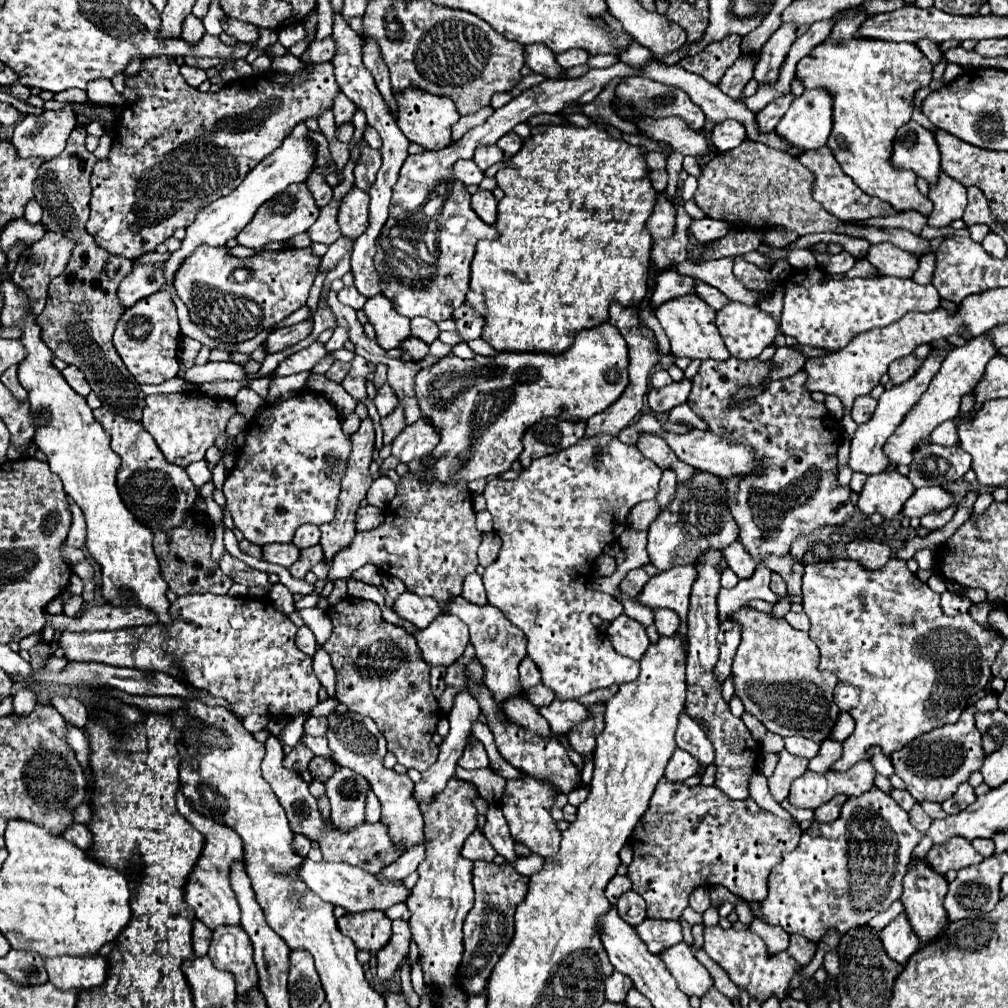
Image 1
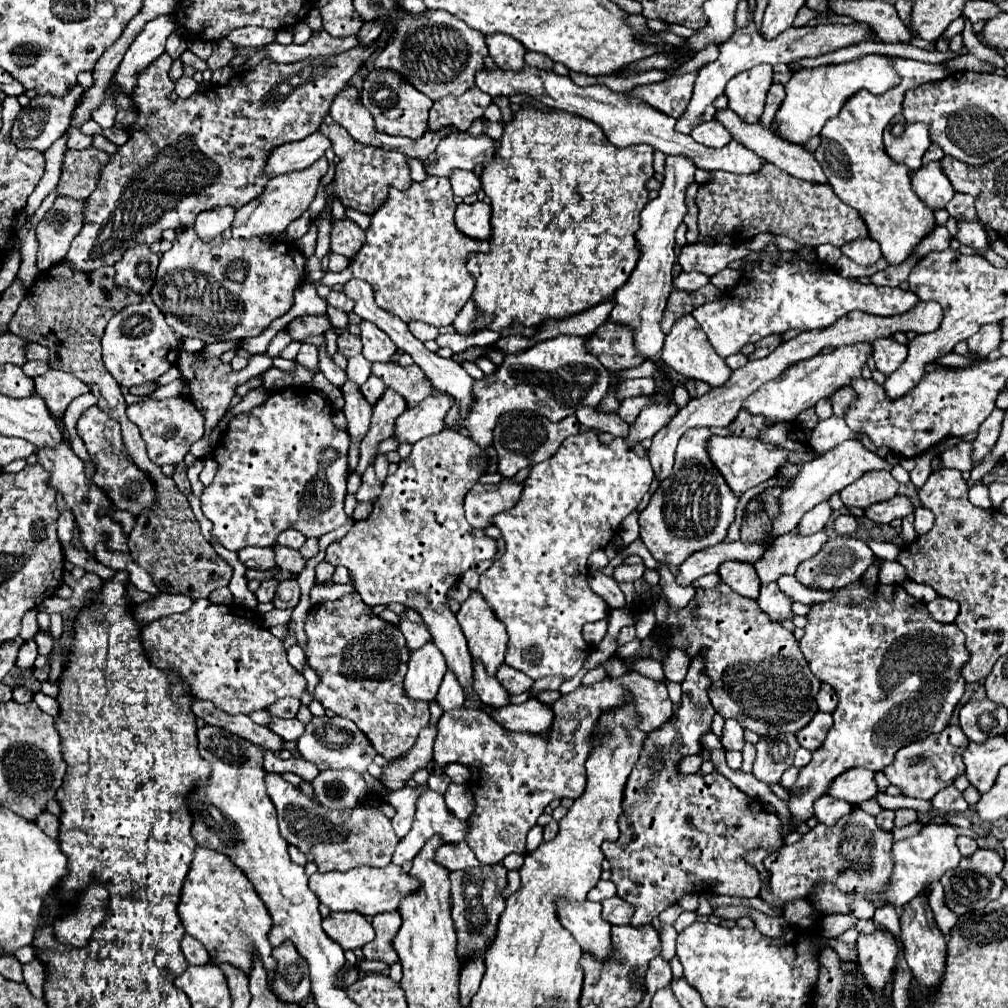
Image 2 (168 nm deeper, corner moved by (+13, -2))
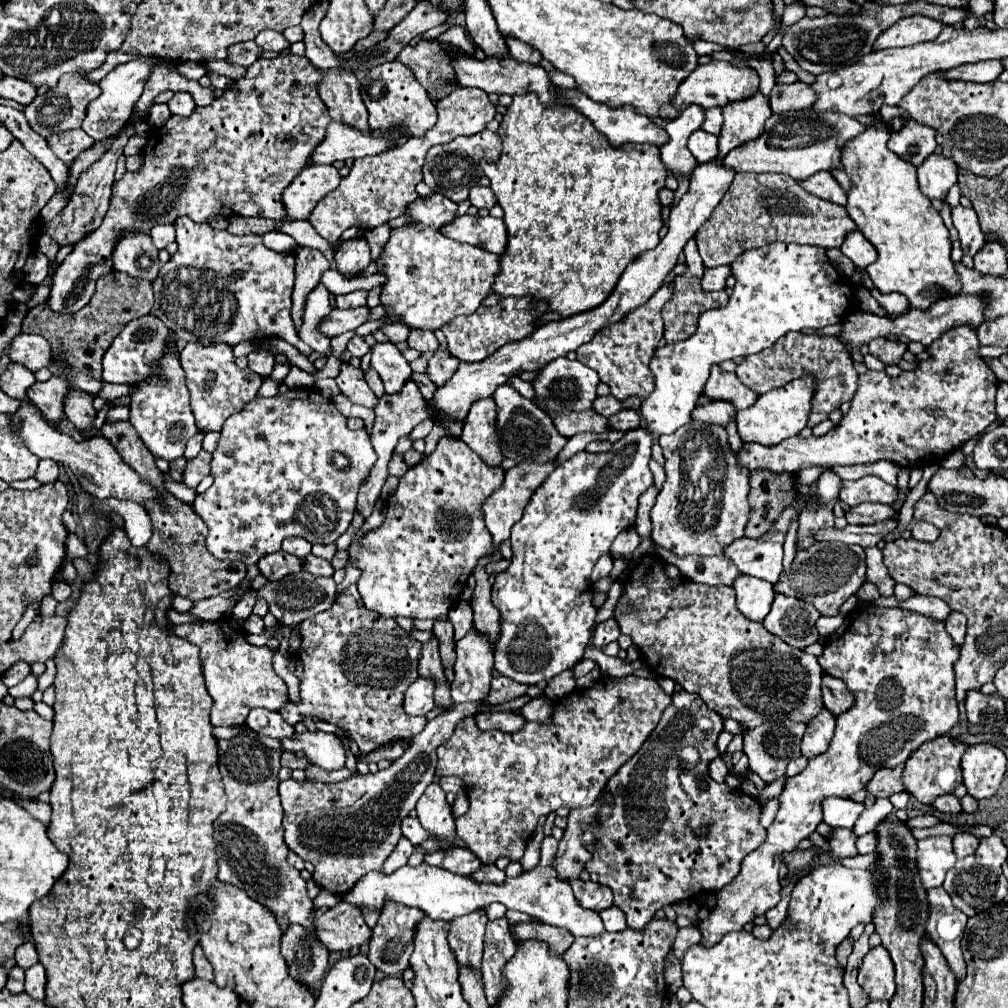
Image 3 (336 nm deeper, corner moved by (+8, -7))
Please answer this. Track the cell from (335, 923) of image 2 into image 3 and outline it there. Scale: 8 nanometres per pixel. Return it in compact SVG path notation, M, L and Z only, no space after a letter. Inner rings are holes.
M342 901L318 915L316 931L328 951L350 951L352 947L360 947L372 939L372 929L364 923L362 913Z

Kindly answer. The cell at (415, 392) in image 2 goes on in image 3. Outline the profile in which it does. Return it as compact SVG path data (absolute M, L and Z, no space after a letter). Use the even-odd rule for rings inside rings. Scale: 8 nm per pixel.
M436 351L434 357L428 361L428 371L426 373L428 373L430 381L436 387L440 387L442 383L446 383L454 375L456 367L458 367L458 359L454 355L450 355L446 351Z

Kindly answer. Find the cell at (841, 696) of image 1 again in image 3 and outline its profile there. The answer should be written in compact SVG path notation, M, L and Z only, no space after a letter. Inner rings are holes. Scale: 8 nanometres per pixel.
M824 677L822 679L822 697L824 697L824 707L832 713L832 715L842 715L844 711L848 711L854 703L852 695L848 693L848 689L844 687L844 683L836 677Z

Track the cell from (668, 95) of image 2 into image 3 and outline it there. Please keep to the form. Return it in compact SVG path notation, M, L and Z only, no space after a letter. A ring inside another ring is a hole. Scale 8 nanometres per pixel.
M710 61L704 65L698 65L678 87L676 95L672 95L672 105L674 107L684 107L698 103L702 107L714 107L718 105L716 97L712 93L720 93L720 107L724 107L730 101L740 101L746 97L752 97L758 91L758 75L752 69L738 69L732 67L726 61Z

